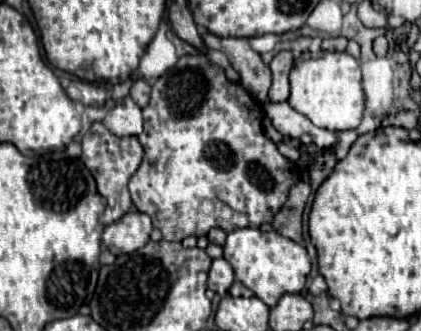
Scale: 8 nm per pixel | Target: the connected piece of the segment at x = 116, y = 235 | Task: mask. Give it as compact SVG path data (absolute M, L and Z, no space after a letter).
M129 211L119 221L111 223L103 231L103 245L113 255L133 253L149 241L151 217L139 211Z

